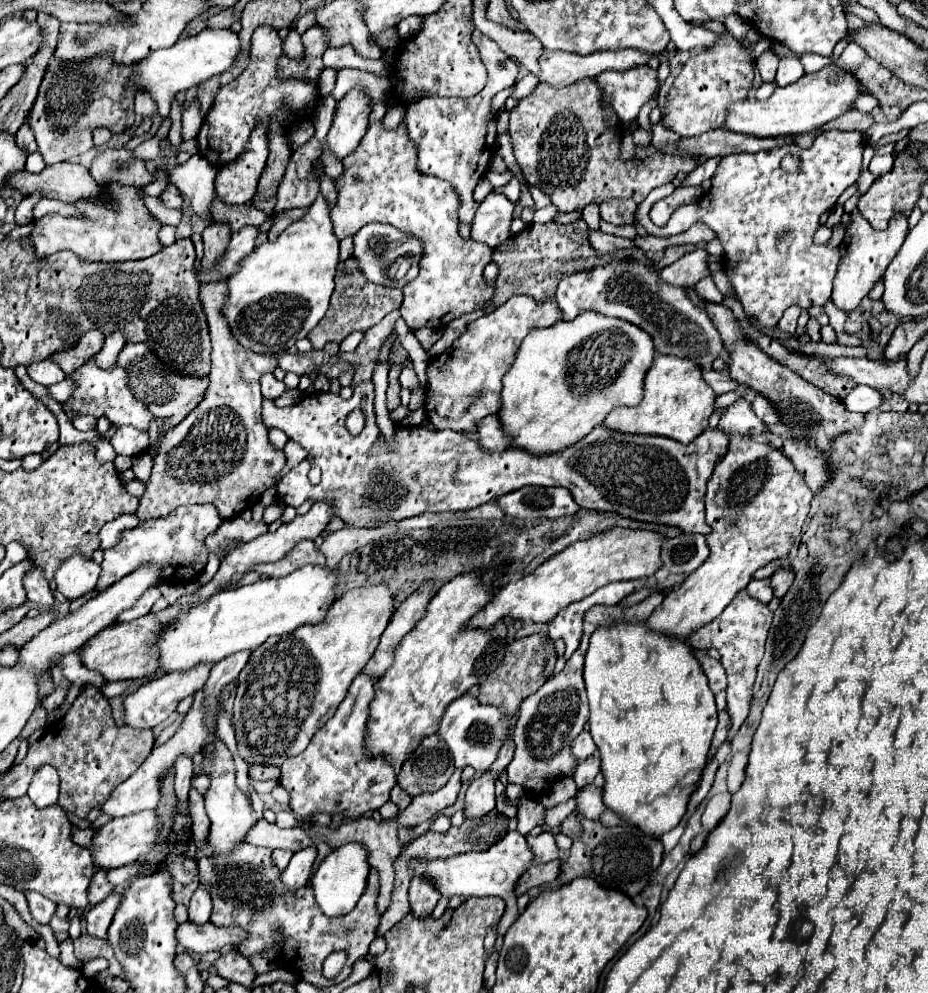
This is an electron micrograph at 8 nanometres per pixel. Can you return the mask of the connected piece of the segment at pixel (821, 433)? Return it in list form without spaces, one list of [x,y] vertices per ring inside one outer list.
[[[687,288],[687,294],[689,294],[689,298],[693,302],[697,302],[697,304],[707,308],[709,316],[713,318],[713,324],[717,326],[719,334],[723,336],[725,348],[729,350],[729,374],[733,376],[733,380],[737,380],[739,384],[749,386],[751,390],[759,392],[769,402],[773,402],[775,410],[779,410],[777,412],[779,414],[779,422],[793,430],[793,438],[803,440],[803,442],[813,442],[817,446],[817,450],[827,452],[827,450],[831,450],[833,440],[837,436],[841,436],[845,432],[851,432],[851,430],[855,430],[855,428],[859,428],[863,424],[865,414],[849,412],[839,398],[833,398],[831,394],[823,392],[821,388],[809,384],[807,380],[803,380],[799,374],[795,374],[787,366],[783,366],[777,360],[769,358],[755,344],[747,342],[743,338],[741,328],[739,328],[733,312],[729,308],[725,308],[723,304],[709,304],[709,302],[699,300],[695,296],[695,292],[693,292],[693,288]]]

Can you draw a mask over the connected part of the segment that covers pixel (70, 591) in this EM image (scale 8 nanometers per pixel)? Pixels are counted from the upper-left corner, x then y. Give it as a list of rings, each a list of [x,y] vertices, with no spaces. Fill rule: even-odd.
[[[71,556],[55,572],[57,590],[67,600],[81,598],[95,588],[100,572],[100,565],[93,560],[87,560],[83,556]]]

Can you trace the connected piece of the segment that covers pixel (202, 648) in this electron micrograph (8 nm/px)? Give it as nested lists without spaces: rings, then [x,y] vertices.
[[[303,566],[289,576],[283,578],[265,578],[249,586],[241,586],[237,590],[221,590],[207,600],[199,600],[189,604],[185,612],[179,612],[175,620],[171,620],[157,636],[155,646],[159,652],[159,668],[165,672],[185,672],[195,668],[197,664],[217,664],[219,660],[241,652],[259,648],[269,636],[289,634],[303,624],[317,624],[325,618],[325,612],[335,602],[335,574],[321,566]]]

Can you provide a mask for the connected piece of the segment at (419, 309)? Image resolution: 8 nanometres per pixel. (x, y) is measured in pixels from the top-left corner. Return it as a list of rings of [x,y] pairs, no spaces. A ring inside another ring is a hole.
[[[381,120],[369,124],[357,150],[341,162],[343,174],[335,180],[337,202],[331,208],[333,232],[339,240],[355,236],[369,222],[391,224],[421,240],[423,256],[419,274],[405,284],[405,298],[399,308],[401,318],[411,330],[423,326],[445,328],[455,318],[481,310],[493,298],[493,284],[485,282],[483,268],[491,262],[494,249],[459,236],[461,198],[445,180],[419,172],[417,144],[409,140],[403,122],[397,130],[385,130]]]

